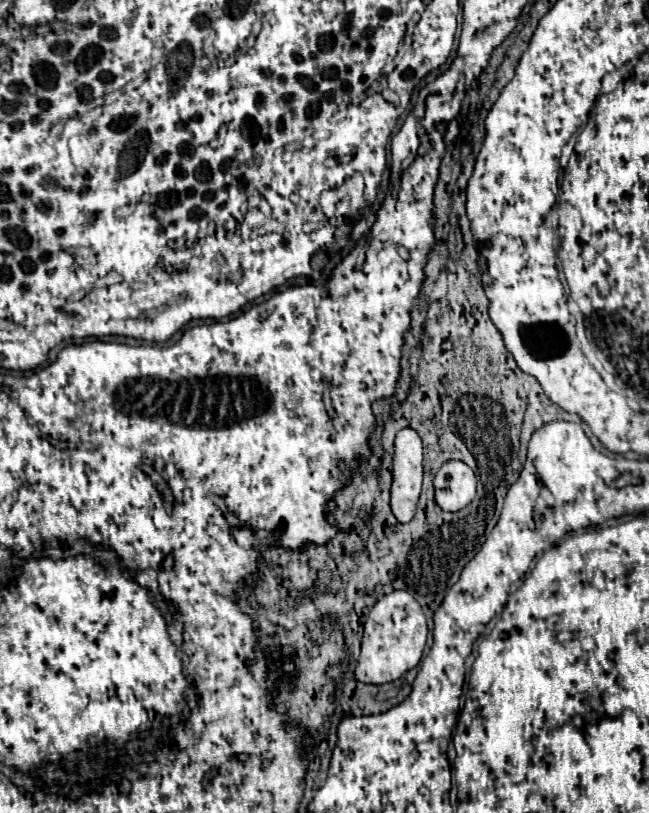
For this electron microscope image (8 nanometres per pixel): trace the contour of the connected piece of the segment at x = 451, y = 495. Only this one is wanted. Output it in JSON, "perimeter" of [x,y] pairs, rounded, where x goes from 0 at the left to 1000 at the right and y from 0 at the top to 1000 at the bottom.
{"perimeter":[[[690,566],[669,585],[672,617],[681,627],[706,630],[721,622],[733,608],[733,585],[709,566]]]}

